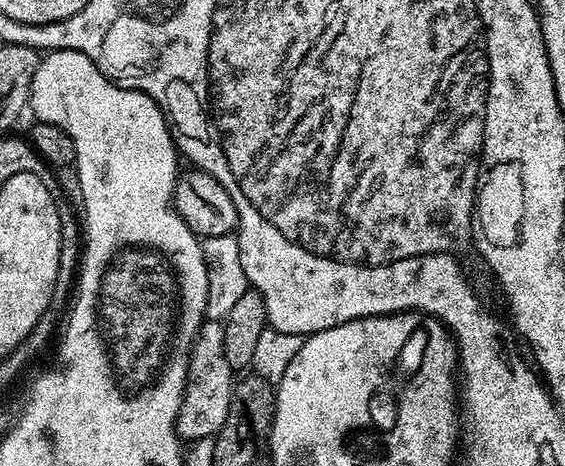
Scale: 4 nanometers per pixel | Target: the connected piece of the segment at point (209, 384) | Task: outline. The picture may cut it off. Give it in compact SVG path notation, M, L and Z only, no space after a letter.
M205 320L200 329L200 336L192 346L192 355L188 363L188 386L184 389L184 398L178 411L176 432L188 443L203 437L215 438L222 423L226 423L233 392L234 371L230 363L226 363L224 325L218 321Z

